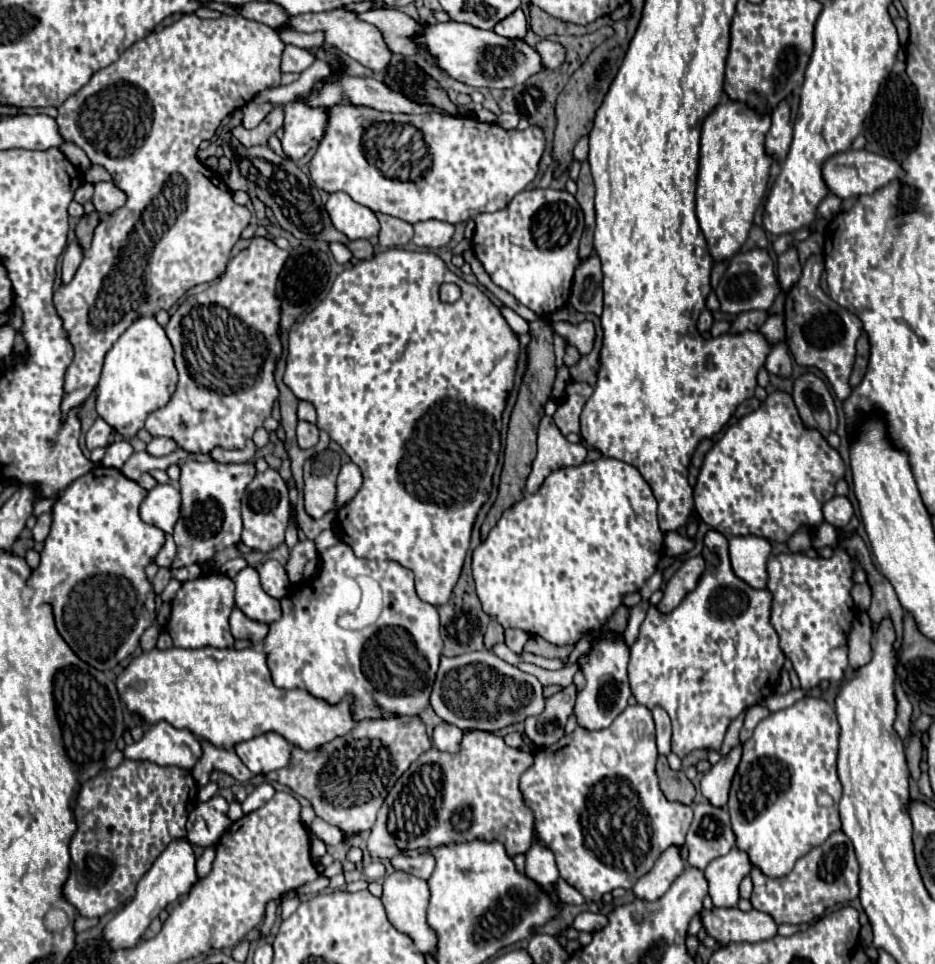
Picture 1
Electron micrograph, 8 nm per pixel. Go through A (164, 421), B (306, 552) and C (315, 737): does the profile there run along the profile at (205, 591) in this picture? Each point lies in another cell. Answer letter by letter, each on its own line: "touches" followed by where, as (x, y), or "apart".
A: apart
B: apart
C: touches (202, 647)

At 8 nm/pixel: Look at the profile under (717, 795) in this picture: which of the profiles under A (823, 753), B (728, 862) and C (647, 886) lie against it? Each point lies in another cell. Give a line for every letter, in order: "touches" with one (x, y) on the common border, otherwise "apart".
A: touches (733, 775)
B: apart
C: apart

